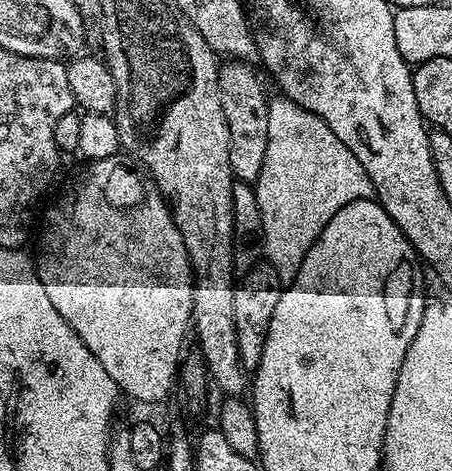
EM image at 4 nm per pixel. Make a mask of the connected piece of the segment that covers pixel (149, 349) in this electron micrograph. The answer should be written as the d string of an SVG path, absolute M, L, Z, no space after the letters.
M121 157L101 158L95 162L87 161L82 175L66 190L66 195L46 214L46 227L42 230L42 243L36 254L36 277L40 284L44 284L44 292L48 292L48 300L52 300L52 308L68 320L68 324L84 340L88 352L100 360L104 372L112 376L119 391L138 402L162 402L170 394L170 389L176 386L179 377L180 359L183 357L182 345L186 342L186 334L192 330L192 308L194 307L194 276L190 269L190 257L184 248L184 240L174 223L174 216L170 212L166 200L158 187L144 177L141 169L135 168L129 161L121 162Z

